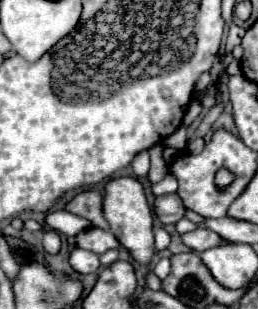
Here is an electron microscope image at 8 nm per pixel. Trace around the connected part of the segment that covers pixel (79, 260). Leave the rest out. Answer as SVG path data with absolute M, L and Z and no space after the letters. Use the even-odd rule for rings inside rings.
M73 248L71 256L69 256L69 264L75 272L79 274L91 274L99 270L99 256L93 252L87 252L83 248Z

